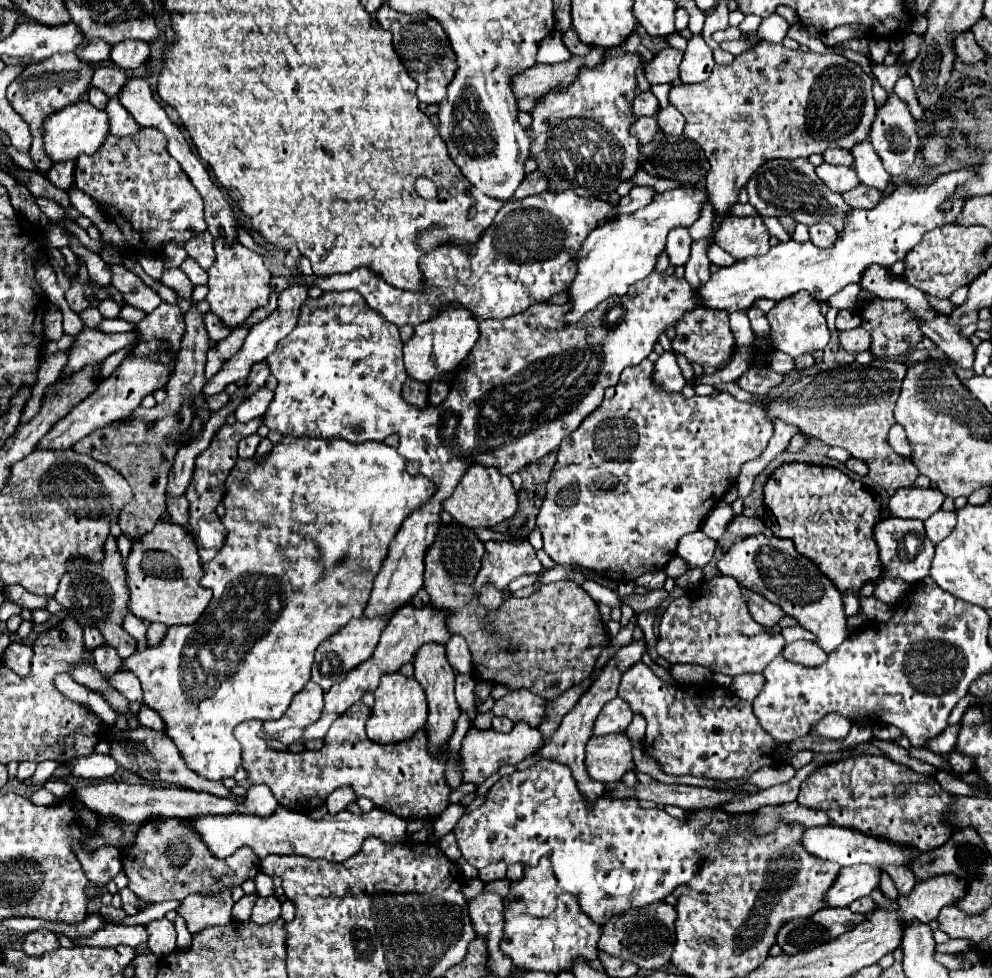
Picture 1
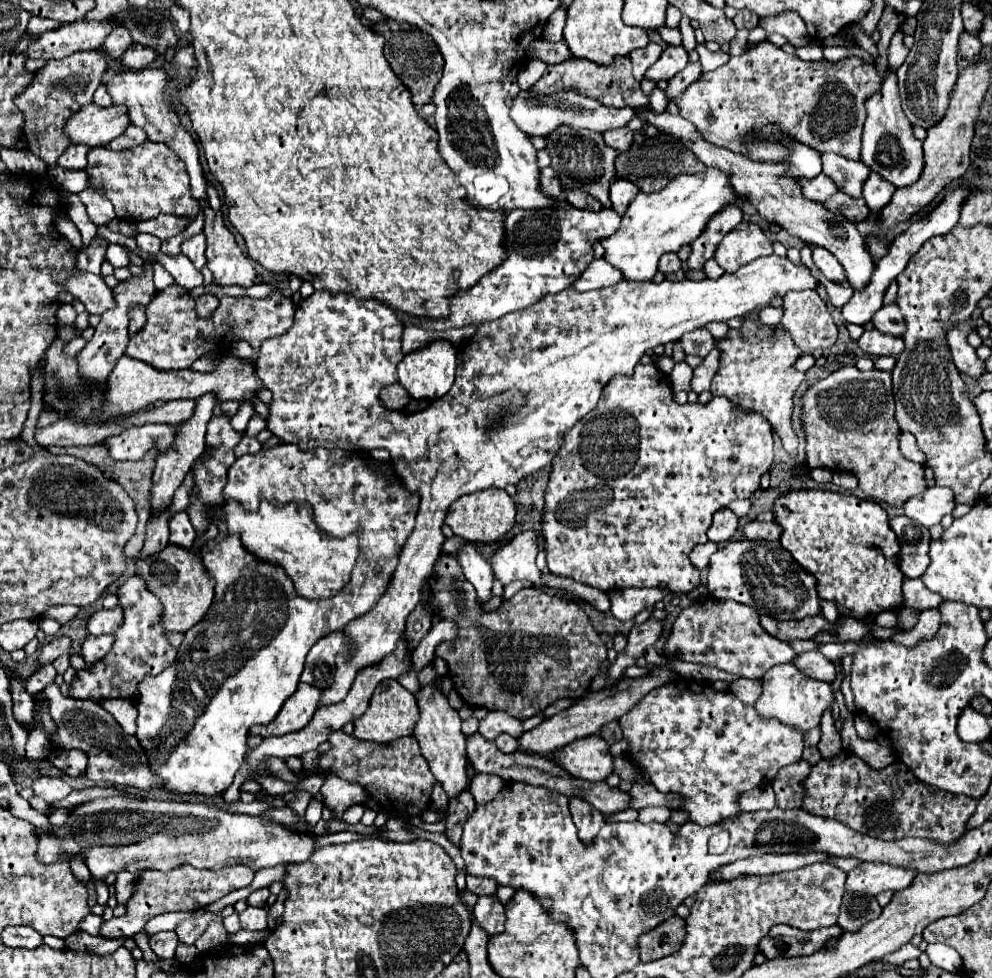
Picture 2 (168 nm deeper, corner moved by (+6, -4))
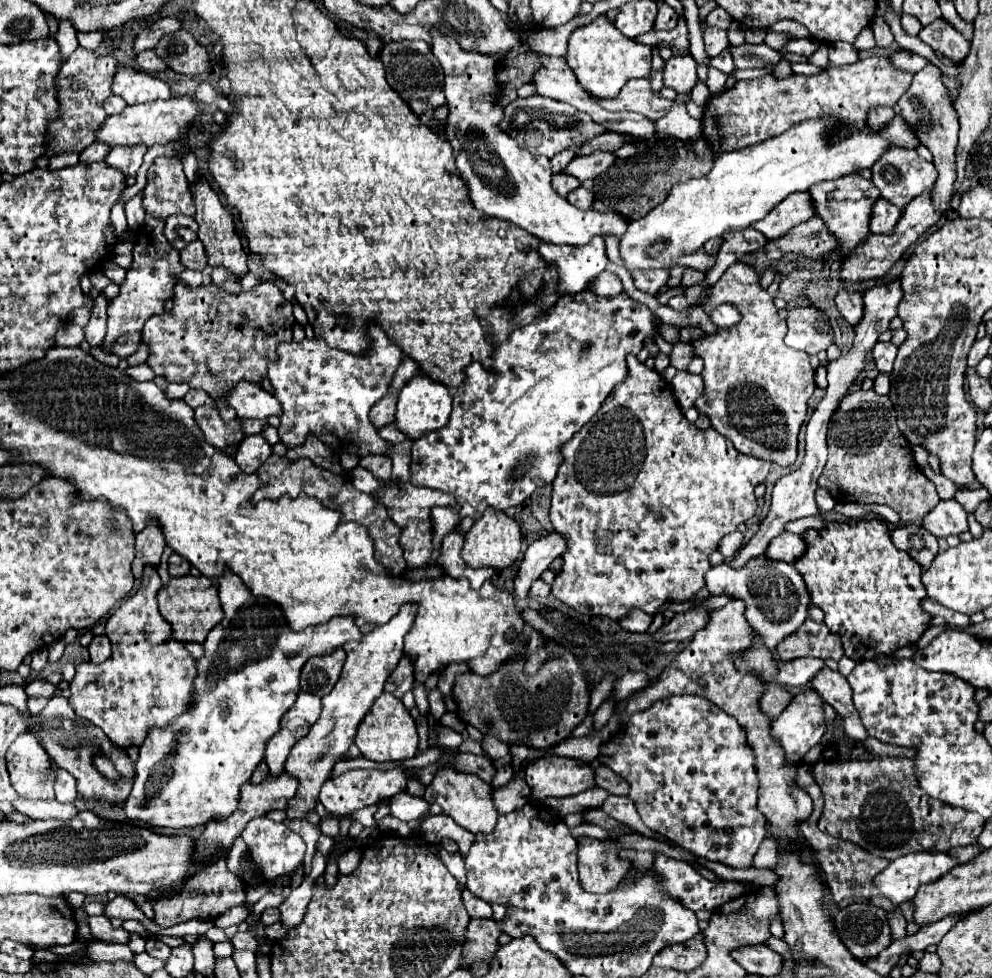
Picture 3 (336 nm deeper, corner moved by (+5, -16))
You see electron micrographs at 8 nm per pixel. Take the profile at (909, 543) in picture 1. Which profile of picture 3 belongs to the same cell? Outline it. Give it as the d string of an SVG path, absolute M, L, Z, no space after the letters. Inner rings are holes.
M918 524L898 526L890 532L890 538L894 540L894 546L910 554L922 566L922 570L926 570L934 556L938 554L936 538Z

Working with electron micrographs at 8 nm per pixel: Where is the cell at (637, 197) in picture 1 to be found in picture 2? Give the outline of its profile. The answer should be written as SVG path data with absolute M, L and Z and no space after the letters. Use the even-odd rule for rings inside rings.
M567 202L559 208L545 210L513 210L505 218L505 250L507 258L479 284L465 292L457 292L451 300L451 316L441 320L415 320L401 312L395 312L399 320L413 322L427 330L461 328L469 324L485 324L497 320L513 310L523 310L539 302L547 294L557 294L569 288L581 272L595 258L593 244L611 236L621 224L621 216L615 210L579 210Z

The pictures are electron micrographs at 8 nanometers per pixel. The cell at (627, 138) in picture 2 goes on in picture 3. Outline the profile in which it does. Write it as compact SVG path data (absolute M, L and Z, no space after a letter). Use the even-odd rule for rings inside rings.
M594 152L590 156L578 156L572 158L572 162L566 166L566 174L576 176L578 180L592 180L594 176L602 174L606 168L610 168L618 158L612 152Z

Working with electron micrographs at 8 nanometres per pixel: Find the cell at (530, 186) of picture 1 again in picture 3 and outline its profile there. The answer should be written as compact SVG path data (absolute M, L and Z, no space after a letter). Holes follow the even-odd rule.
M558 174L558 176L552 176L552 188L560 194L560 196L568 196L568 192L572 192L574 188L578 188L580 182L574 180L574 176L568 176L568 174Z

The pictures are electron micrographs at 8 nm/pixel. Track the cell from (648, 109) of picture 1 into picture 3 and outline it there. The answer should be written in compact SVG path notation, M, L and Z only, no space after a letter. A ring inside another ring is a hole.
M538 94L528 96L528 98L516 98L514 102L510 102L504 108L504 112L506 112L506 116L502 120L502 128L506 128L506 132L510 132L510 136L514 136L518 146L526 148L530 154L542 154L548 158L552 158L554 154L558 154L564 148L590 142L592 138L608 132L606 126L594 122L590 114L578 112L576 108L572 108L566 102L550 100L550 98L544 98Z

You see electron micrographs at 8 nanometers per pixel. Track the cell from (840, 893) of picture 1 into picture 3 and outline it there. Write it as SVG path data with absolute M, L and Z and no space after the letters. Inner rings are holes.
M942 852L906 854L898 860L892 860L888 868L874 878L874 886L892 904L900 906L902 902L914 898L918 886L938 880L938 876L944 876L954 866L956 860Z

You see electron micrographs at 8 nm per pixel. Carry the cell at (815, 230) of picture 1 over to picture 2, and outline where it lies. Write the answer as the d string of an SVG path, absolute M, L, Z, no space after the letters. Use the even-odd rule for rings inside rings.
M813 248L813 260L819 266L819 270L827 276L827 280L835 284L847 284L845 270L841 268L839 260L831 252L827 252L825 248Z

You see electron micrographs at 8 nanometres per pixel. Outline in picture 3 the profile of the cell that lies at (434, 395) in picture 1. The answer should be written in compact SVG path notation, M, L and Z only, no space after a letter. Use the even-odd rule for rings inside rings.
M388 424L388 426L380 428L378 434L380 434L384 440L390 440L390 442L394 442L394 444L402 444L404 440L408 440L408 436L406 436L404 432L400 432L396 424Z

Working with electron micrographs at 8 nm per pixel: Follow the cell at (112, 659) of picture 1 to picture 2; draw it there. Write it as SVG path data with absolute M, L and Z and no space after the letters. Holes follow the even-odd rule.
M101 634L101 636L87 636L83 642L83 658L87 664L99 662L113 646L113 636L111 634Z

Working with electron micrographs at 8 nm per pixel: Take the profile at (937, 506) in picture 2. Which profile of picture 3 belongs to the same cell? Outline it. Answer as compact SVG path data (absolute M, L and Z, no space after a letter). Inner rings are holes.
M940 500L922 520L922 526L936 538L946 538L950 534L960 534L968 528L966 510L960 502Z

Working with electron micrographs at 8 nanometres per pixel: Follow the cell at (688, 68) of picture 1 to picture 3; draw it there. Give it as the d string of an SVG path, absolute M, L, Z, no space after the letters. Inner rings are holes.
M676 98L668 114L658 120L658 132L666 132L666 136L674 136L680 140L692 140L700 136L702 126L700 120L688 116L684 98Z

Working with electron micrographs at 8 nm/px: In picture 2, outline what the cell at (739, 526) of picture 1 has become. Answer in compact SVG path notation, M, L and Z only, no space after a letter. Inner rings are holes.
M749 522L743 530L745 538L749 540L779 540L781 538L781 526L775 522Z

